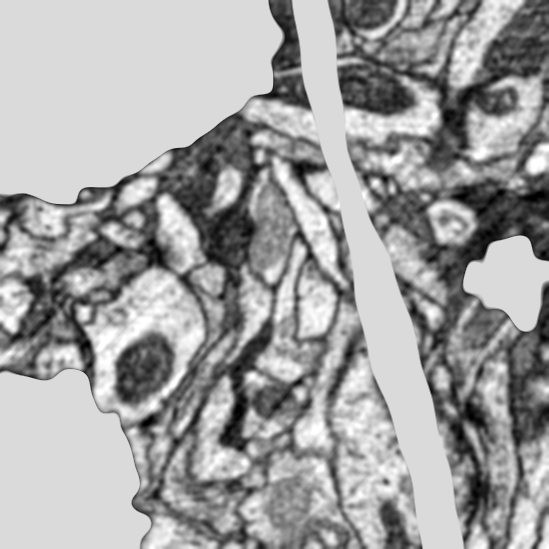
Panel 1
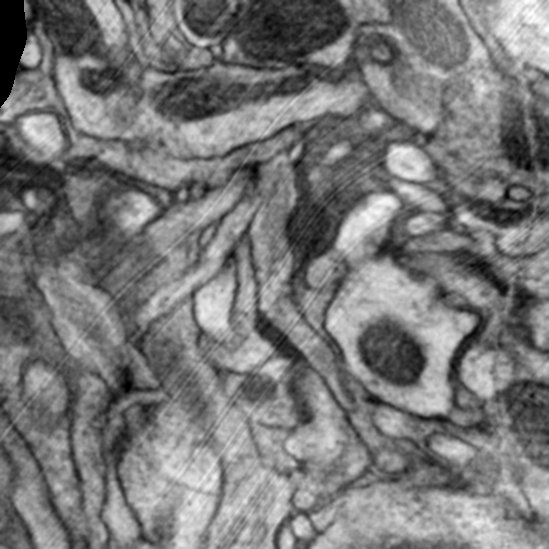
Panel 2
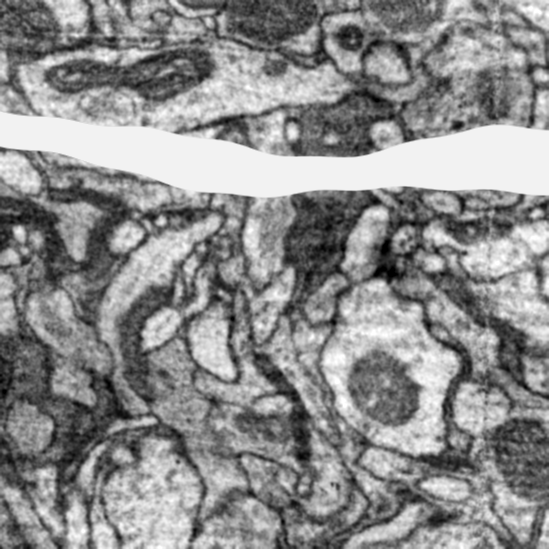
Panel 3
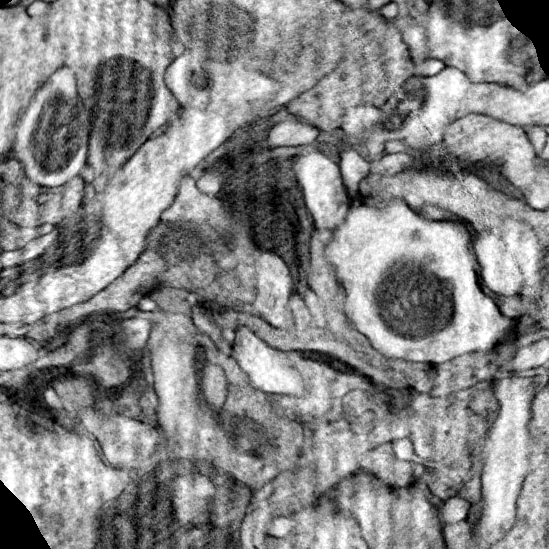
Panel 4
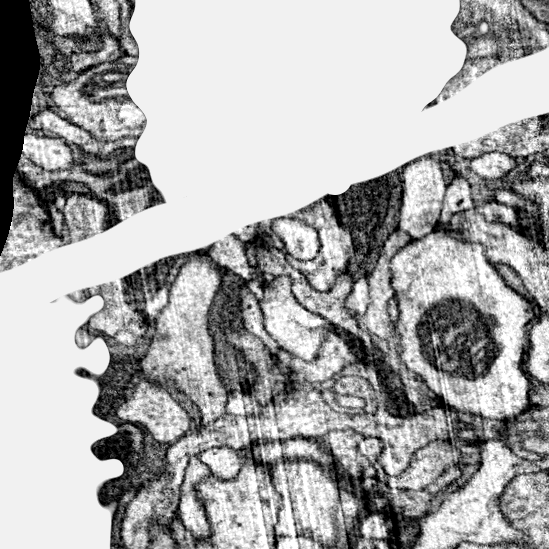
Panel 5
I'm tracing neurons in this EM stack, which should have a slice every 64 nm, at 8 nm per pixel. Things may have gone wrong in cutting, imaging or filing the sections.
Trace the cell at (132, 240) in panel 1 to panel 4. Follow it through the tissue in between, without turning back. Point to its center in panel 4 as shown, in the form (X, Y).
(392, 165)

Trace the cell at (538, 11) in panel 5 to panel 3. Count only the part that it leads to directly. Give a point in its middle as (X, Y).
(535, 42)

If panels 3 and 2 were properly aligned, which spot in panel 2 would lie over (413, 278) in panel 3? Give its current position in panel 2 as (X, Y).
(431, 255)

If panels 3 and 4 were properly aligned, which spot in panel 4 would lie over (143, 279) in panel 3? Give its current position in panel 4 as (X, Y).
(174, 356)

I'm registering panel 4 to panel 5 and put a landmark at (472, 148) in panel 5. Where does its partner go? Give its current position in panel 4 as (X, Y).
(335, 117)

